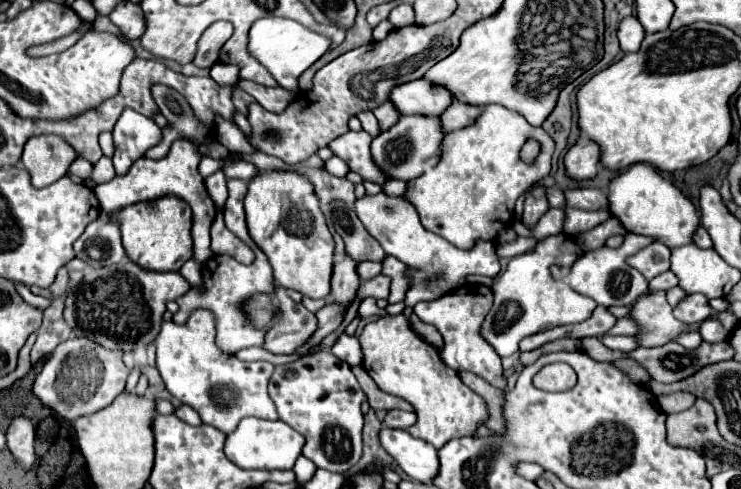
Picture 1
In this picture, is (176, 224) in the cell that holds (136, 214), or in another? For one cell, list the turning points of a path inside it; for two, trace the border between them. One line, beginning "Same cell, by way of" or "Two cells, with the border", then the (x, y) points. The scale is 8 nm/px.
Same cell, by way of (145, 223)

